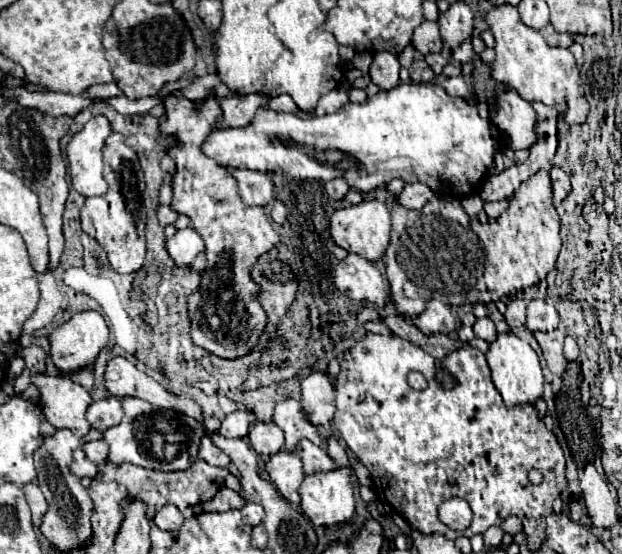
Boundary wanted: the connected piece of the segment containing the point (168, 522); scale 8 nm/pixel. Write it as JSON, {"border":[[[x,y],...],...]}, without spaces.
{"border":[[[164,506],[160,512],[156,512],[154,516],[154,524],[160,530],[178,530],[184,522],[184,516],[180,514],[180,510],[176,506]]]}

